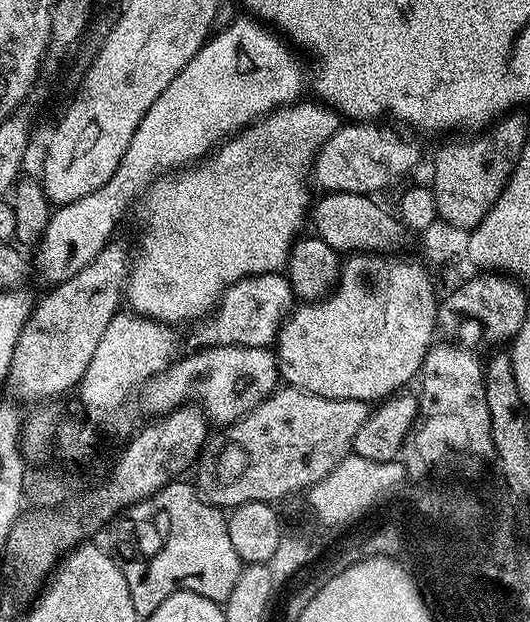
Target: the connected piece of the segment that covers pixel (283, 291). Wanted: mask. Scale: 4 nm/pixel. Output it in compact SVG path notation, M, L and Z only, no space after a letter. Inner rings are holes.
M284 273L252 274L249 278L241 278L225 289L212 313L196 327L198 328L196 345L201 348L206 346L272 347L277 341L277 334L282 324L285 323L294 306L295 295Z

